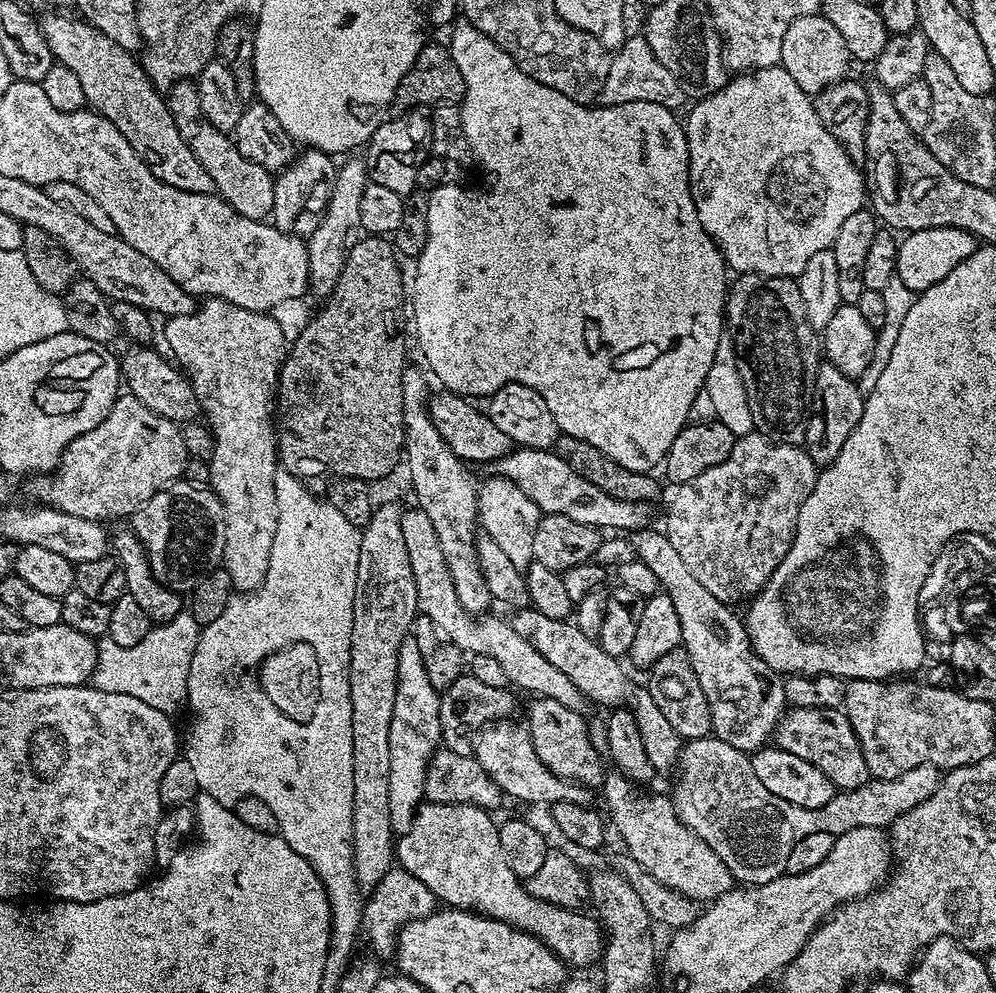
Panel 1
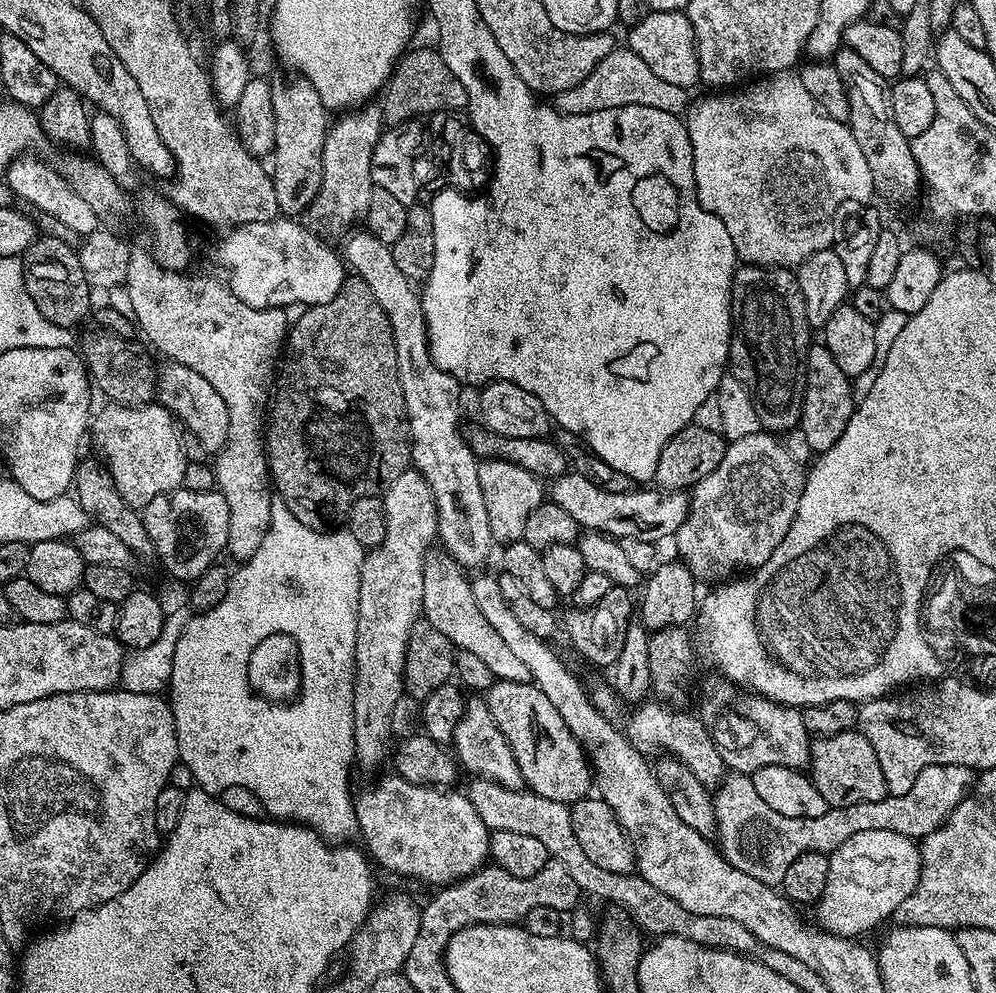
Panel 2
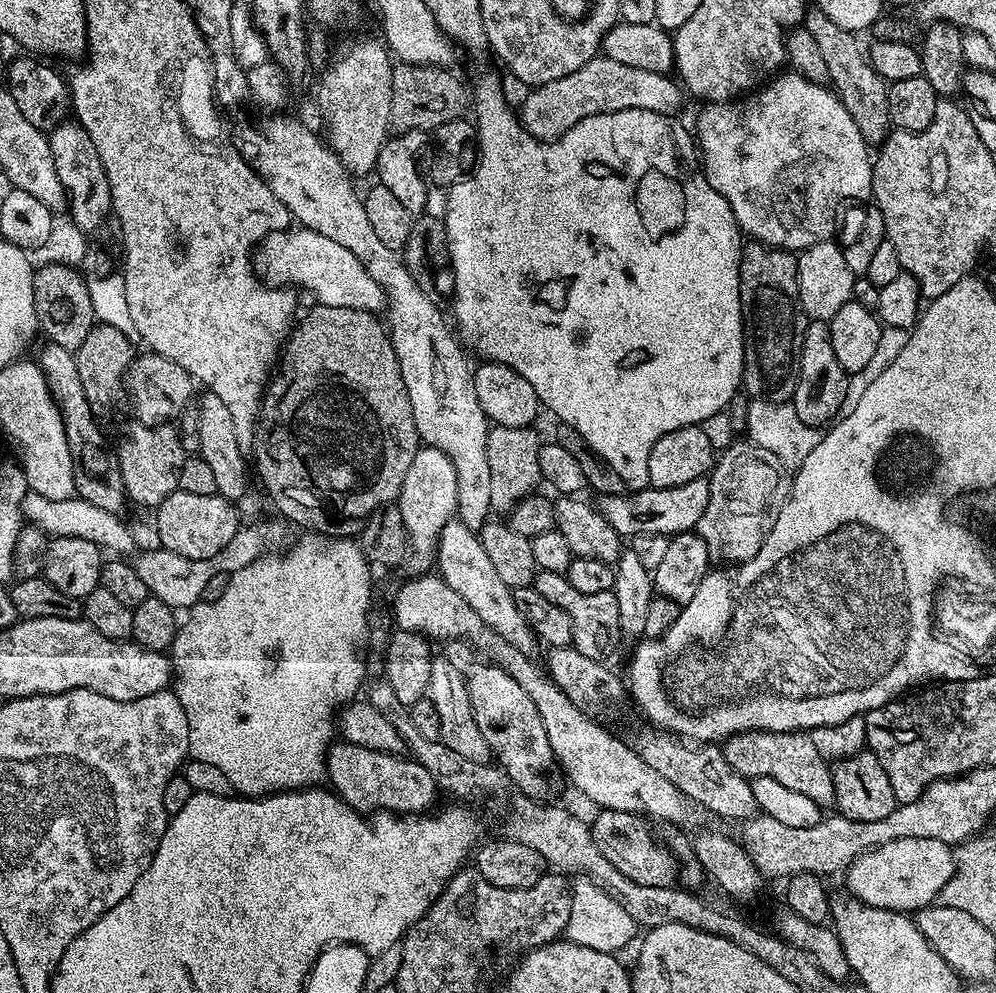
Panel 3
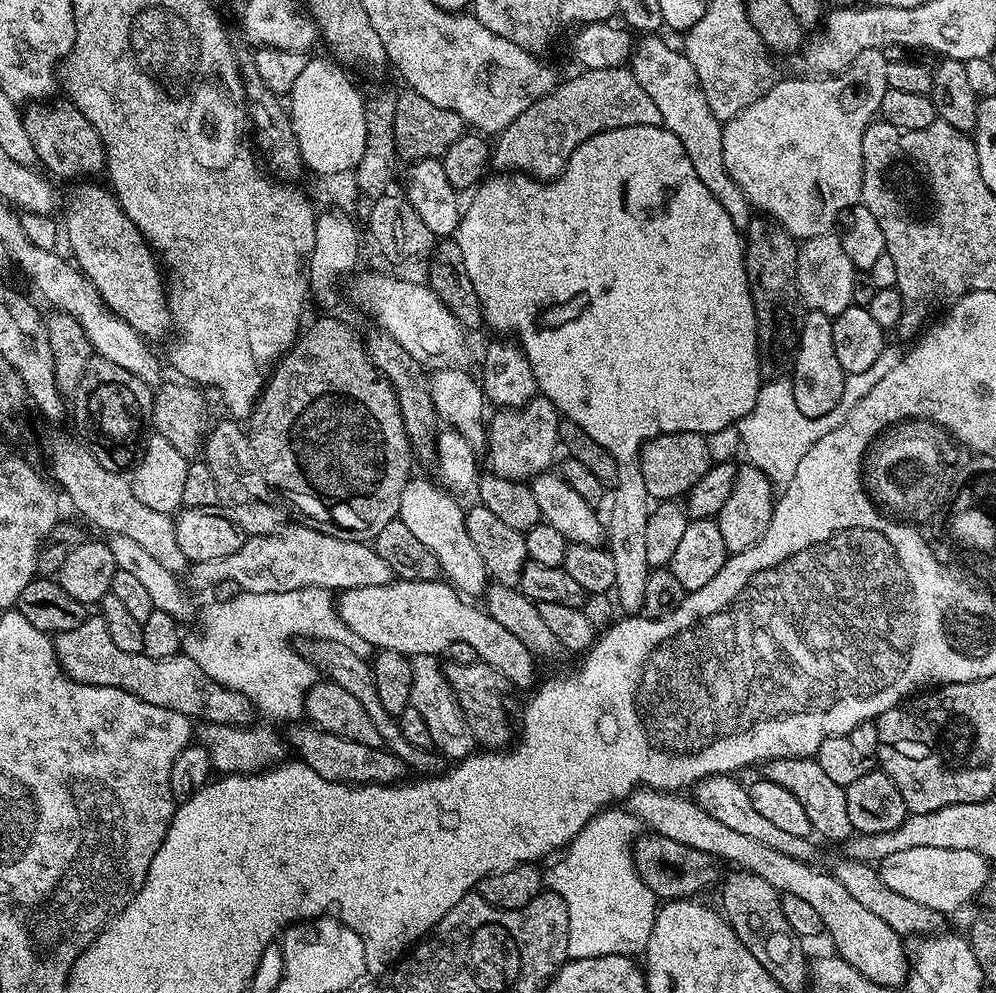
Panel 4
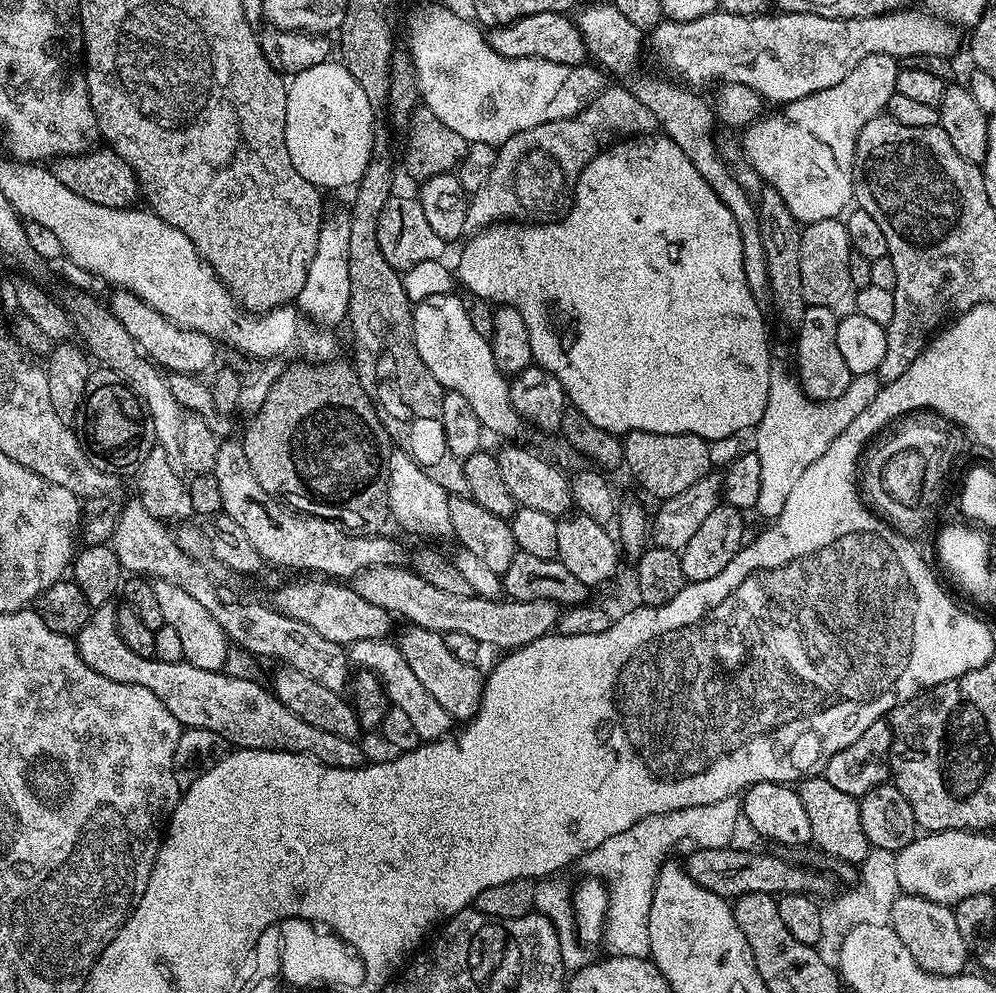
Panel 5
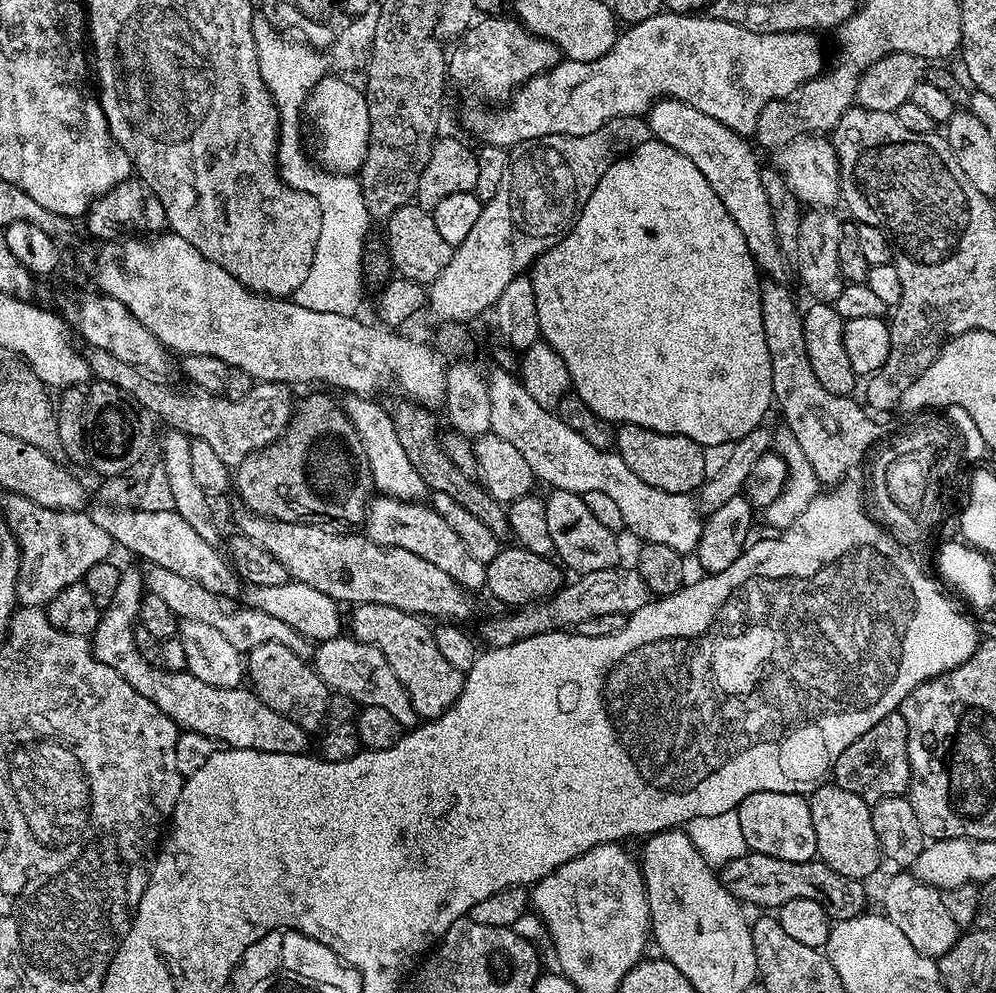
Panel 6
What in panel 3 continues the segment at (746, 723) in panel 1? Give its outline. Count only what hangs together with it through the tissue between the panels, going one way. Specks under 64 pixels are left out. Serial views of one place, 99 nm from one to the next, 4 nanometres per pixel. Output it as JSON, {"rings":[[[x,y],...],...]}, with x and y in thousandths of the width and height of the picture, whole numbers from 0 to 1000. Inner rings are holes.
{"rings":[[[742,737],[726,746],[725,756],[735,774],[752,788],[761,783],[777,783],[777,788],[782,788],[784,792],[804,798],[825,816],[834,815],[839,809],[832,766],[821,759],[817,747],[813,747],[807,737]]]}

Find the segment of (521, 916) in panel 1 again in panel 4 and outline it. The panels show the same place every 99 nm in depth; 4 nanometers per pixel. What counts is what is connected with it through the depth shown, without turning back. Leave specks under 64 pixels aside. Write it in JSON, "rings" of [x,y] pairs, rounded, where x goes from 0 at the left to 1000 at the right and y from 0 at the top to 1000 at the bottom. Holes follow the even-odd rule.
{"rings":[[[297,727],[290,733],[293,734],[287,745],[292,756],[294,753],[298,757],[294,758],[318,779],[323,779],[323,783],[351,790],[396,790],[407,784],[408,771],[404,763],[386,753],[372,753],[363,751],[363,747],[351,747],[351,743],[339,743],[339,739],[325,737],[312,727]]]}

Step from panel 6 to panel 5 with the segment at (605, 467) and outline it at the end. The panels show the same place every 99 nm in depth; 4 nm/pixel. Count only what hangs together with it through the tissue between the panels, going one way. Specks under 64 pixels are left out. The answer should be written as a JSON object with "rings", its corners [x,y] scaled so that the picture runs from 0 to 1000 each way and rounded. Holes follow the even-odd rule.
{"rings":[[[458,296],[421,303],[414,310],[414,335],[420,356],[424,356],[424,365],[428,365],[432,377],[440,381],[445,391],[464,397],[472,405],[476,417],[480,417],[483,428],[491,436],[514,439],[524,428],[524,421],[514,408],[511,384],[496,365],[493,345],[476,332],[470,309]]]}

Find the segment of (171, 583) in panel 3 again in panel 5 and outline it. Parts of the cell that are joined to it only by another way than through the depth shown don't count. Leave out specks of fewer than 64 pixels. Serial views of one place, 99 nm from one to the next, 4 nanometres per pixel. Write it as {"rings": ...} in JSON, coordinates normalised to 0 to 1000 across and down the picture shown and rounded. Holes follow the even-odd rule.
{"rings":[[[406,570],[368,572],[355,581],[355,591],[363,602],[384,610],[392,618],[410,624],[411,629],[426,632],[430,636],[459,636],[472,638],[484,651],[495,649],[502,655],[523,653],[540,642],[551,639],[559,631],[563,613],[551,604],[489,604],[483,600],[462,601],[447,598],[432,590],[420,577]]]}

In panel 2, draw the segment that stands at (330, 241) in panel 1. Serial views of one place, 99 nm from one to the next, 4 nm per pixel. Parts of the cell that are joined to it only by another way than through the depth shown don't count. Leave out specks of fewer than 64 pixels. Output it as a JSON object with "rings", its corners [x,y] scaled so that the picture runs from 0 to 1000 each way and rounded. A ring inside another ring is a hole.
{"rings":[[[369,105],[358,108],[330,126],[327,143],[324,145],[324,181],[321,184],[321,191],[313,205],[306,212],[308,229],[312,231],[317,238],[324,242],[332,242],[339,238],[344,239],[358,224],[364,223],[367,210],[371,205],[371,195],[377,189],[374,176],[371,175],[371,159],[374,158],[376,147],[379,146],[380,139],[386,130],[385,110],[381,107]]]}

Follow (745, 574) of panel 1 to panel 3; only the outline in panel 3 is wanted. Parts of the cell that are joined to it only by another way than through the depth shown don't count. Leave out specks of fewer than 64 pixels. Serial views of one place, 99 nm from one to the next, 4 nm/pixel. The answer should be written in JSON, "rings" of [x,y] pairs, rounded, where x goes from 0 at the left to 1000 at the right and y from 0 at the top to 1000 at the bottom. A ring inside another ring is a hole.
{"rings":[[[736,445],[726,452],[710,480],[713,502],[698,536],[709,546],[716,565],[746,566],[765,554],[765,546],[773,538],[781,522],[781,514],[791,507],[793,475],[773,453],[765,453],[754,445]]]}

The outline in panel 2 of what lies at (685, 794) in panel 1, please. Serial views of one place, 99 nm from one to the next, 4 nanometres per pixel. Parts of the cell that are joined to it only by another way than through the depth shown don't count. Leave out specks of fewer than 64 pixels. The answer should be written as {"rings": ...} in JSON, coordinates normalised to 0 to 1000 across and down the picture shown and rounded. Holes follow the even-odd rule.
{"rings":[[[939,769],[930,771],[918,783],[918,792],[910,796],[910,800],[888,802],[884,806],[873,808],[861,808],[857,812],[848,814],[832,814],[829,820],[821,824],[789,824],[789,820],[781,820],[781,816],[775,815],[772,810],[757,796],[757,788],[751,779],[731,779],[725,787],[725,793],[718,799],[715,812],[719,821],[719,842],[721,843],[721,854],[726,859],[732,870],[761,884],[762,888],[776,892],[786,891],[789,884],[789,876],[793,876],[793,868],[801,864],[801,860],[810,858],[835,859],[849,844],[857,840],[865,840],[865,836],[898,836],[902,840],[910,840],[917,844],[933,842],[939,834],[945,834],[948,826],[972,801],[978,789],[977,774],[961,769]]]}

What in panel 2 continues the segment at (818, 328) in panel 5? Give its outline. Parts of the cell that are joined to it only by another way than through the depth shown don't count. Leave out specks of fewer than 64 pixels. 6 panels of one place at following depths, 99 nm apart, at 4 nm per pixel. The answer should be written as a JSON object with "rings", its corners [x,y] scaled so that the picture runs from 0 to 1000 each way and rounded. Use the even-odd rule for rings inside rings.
{"rings":[[[819,344],[811,352],[811,380],[807,390],[807,404],[801,434],[809,441],[816,456],[822,457],[833,453],[841,441],[845,441],[845,433],[849,433],[849,425],[853,425],[855,416],[859,414],[861,405],[855,399],[855,383],[845,377],[841,365],[837,365],[837,356],[825,344]]]}

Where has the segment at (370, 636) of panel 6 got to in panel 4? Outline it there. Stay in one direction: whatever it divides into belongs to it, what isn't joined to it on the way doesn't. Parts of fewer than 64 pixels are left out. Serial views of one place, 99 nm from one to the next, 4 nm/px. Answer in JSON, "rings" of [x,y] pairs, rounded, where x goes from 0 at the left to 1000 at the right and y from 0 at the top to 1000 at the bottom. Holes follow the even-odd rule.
{"rings":[[[479,667],[476,669],[451,668],[446,673],[446,681],[458,700],[460,711],[468,723],[468,731],[474,736],[475,746],[490,755],[505,754],[516,741],[515,730],[514,733],[510,730],[510,713],[506,710],[510,705],[512,690],[505,679],[493,673],[491,669]]]}

